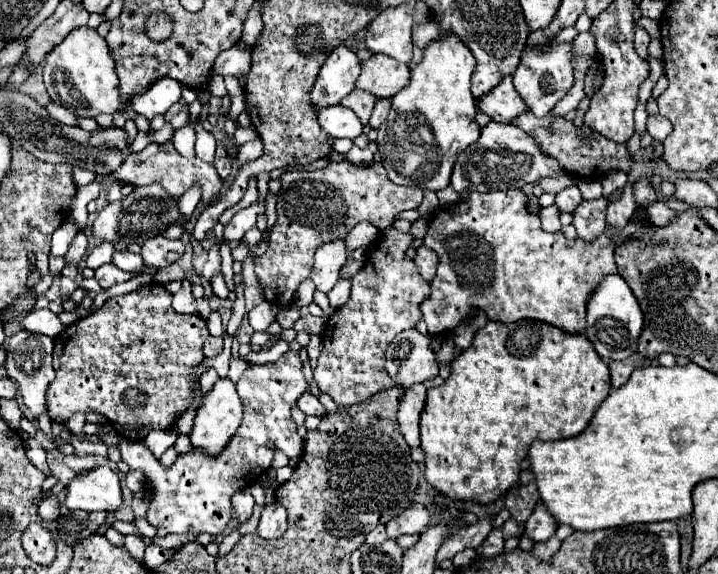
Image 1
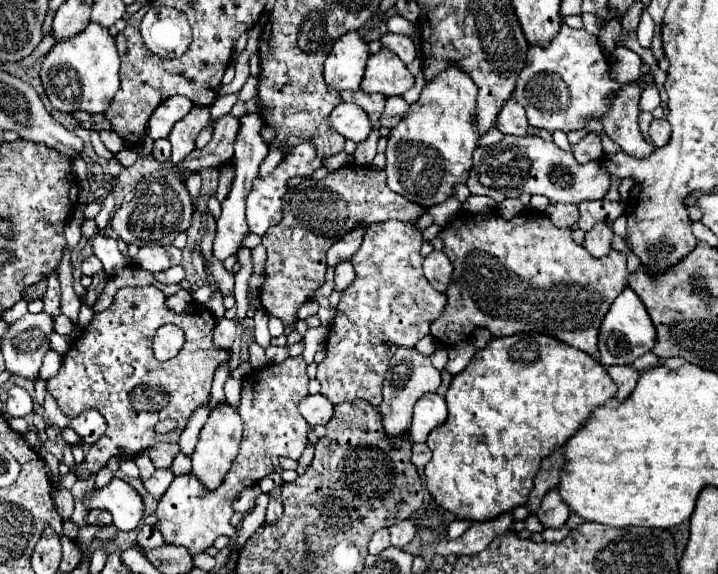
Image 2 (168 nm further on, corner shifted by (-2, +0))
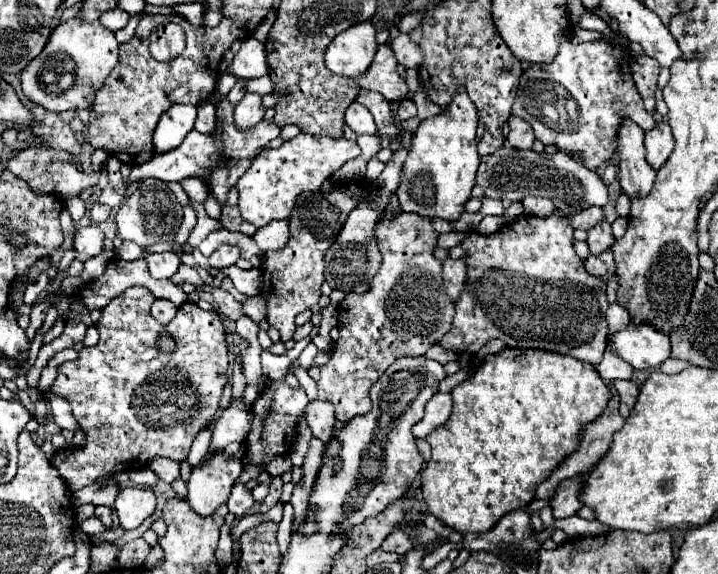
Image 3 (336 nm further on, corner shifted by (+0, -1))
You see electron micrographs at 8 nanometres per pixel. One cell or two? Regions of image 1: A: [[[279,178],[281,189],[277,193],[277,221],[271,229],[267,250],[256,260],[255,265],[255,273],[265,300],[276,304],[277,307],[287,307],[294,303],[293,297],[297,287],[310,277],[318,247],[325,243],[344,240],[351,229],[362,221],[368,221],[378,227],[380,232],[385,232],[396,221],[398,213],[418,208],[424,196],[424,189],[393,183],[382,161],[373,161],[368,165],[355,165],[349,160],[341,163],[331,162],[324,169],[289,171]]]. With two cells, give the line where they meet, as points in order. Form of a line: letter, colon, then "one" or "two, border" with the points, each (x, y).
A: one

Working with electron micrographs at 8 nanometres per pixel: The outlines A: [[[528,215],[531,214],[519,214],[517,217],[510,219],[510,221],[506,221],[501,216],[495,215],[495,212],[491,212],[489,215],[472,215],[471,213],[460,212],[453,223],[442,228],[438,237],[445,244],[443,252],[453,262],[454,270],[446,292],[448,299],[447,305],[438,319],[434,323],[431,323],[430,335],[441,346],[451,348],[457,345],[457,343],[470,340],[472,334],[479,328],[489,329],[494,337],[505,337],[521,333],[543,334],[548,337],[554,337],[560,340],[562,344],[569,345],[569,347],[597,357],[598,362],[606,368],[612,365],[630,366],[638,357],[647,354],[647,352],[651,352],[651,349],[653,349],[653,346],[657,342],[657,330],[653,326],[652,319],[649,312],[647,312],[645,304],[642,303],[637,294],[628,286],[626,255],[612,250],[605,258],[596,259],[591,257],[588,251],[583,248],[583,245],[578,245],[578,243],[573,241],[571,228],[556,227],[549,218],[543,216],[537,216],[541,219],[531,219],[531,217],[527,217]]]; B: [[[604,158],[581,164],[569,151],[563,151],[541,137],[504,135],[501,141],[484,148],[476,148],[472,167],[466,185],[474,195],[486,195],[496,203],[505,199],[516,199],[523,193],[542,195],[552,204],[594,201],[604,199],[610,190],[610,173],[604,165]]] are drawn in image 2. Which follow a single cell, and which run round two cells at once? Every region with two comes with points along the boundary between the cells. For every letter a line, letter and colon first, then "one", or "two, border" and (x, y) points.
A: two, border (628, 286), (614, 299), (600, 322), (597, 338), (597, 356)
B: one

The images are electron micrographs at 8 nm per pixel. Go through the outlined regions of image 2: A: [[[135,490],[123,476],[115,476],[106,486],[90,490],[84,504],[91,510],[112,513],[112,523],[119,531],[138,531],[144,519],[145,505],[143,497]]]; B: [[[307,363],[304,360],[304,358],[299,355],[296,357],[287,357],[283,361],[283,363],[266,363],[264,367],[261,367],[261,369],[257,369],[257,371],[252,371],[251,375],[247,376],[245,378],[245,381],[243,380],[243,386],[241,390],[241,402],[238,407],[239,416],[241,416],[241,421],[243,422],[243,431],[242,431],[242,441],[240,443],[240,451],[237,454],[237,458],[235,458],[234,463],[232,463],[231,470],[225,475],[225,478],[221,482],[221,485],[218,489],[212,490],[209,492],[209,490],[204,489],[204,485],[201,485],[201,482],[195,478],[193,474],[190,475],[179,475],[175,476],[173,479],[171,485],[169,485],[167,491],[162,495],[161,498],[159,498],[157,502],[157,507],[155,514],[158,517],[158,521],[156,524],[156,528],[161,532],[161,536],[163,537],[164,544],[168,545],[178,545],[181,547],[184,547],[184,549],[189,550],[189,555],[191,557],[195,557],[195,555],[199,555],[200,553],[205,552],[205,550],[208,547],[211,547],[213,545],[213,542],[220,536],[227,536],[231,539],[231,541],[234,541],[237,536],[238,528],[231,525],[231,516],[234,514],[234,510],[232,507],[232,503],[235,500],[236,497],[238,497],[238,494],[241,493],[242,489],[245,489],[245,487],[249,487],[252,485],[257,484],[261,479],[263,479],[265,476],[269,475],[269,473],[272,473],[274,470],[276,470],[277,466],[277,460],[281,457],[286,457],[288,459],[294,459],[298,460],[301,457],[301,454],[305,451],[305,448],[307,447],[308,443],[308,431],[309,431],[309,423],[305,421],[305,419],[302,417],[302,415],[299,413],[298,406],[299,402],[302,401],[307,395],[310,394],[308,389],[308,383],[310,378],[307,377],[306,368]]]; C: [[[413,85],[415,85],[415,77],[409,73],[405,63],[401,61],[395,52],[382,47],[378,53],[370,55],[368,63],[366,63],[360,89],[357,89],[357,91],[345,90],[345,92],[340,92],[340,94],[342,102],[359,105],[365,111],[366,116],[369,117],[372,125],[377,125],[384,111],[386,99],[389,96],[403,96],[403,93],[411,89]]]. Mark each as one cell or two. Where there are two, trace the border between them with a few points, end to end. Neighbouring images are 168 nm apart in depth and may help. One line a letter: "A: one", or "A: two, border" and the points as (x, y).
A: one
B: one
C: two, border (360, 89), (366, 92), (380, 92), (387, 97)

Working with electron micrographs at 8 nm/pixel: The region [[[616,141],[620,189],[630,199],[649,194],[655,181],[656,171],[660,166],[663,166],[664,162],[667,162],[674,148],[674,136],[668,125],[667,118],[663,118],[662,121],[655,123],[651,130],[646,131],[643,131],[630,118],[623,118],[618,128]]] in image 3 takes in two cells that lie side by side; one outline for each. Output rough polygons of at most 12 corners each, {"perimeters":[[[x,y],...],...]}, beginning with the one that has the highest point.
{"perimeters":[[[623,118],[618,179],[630,199],[649,194],[645,131]],[[667,118],[645,131],[647,163],[658,171],[674,148]]]}

